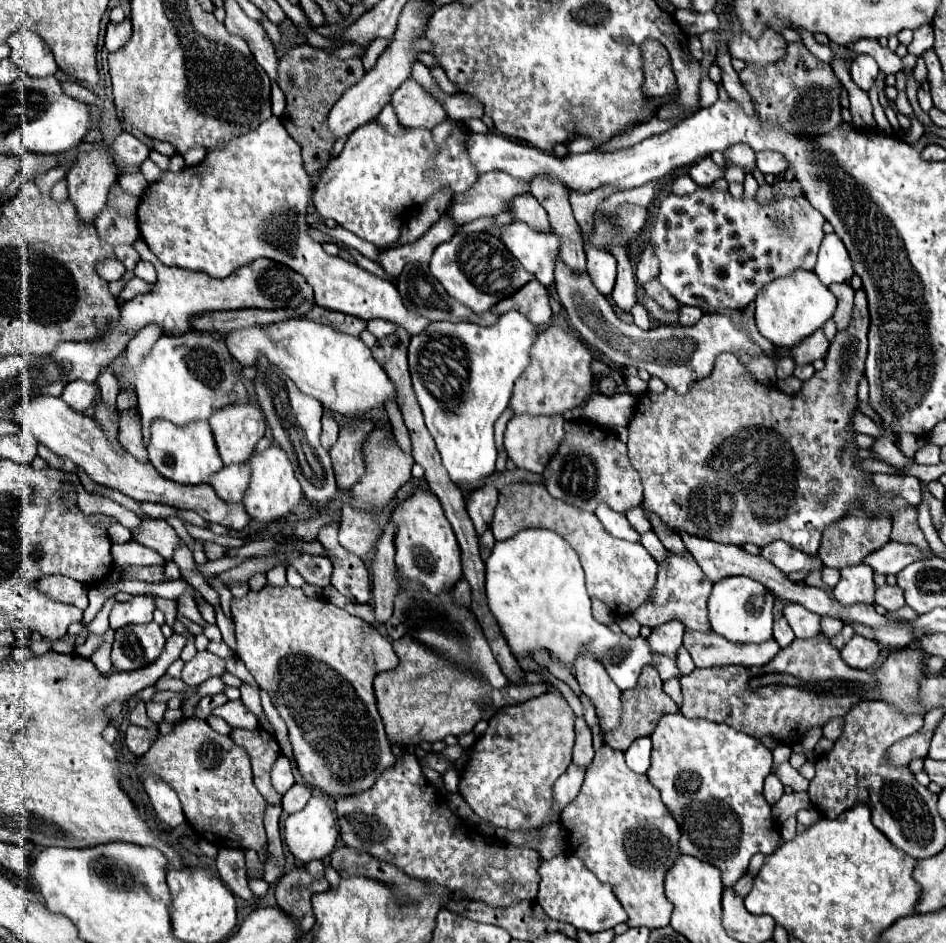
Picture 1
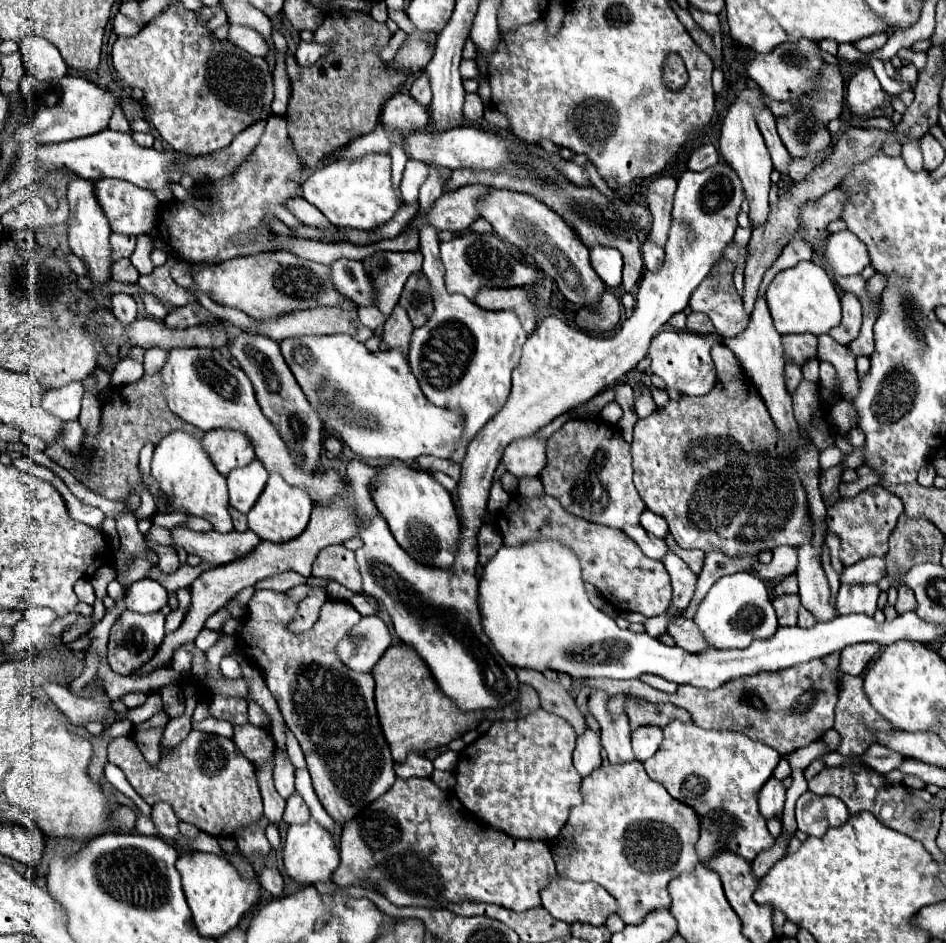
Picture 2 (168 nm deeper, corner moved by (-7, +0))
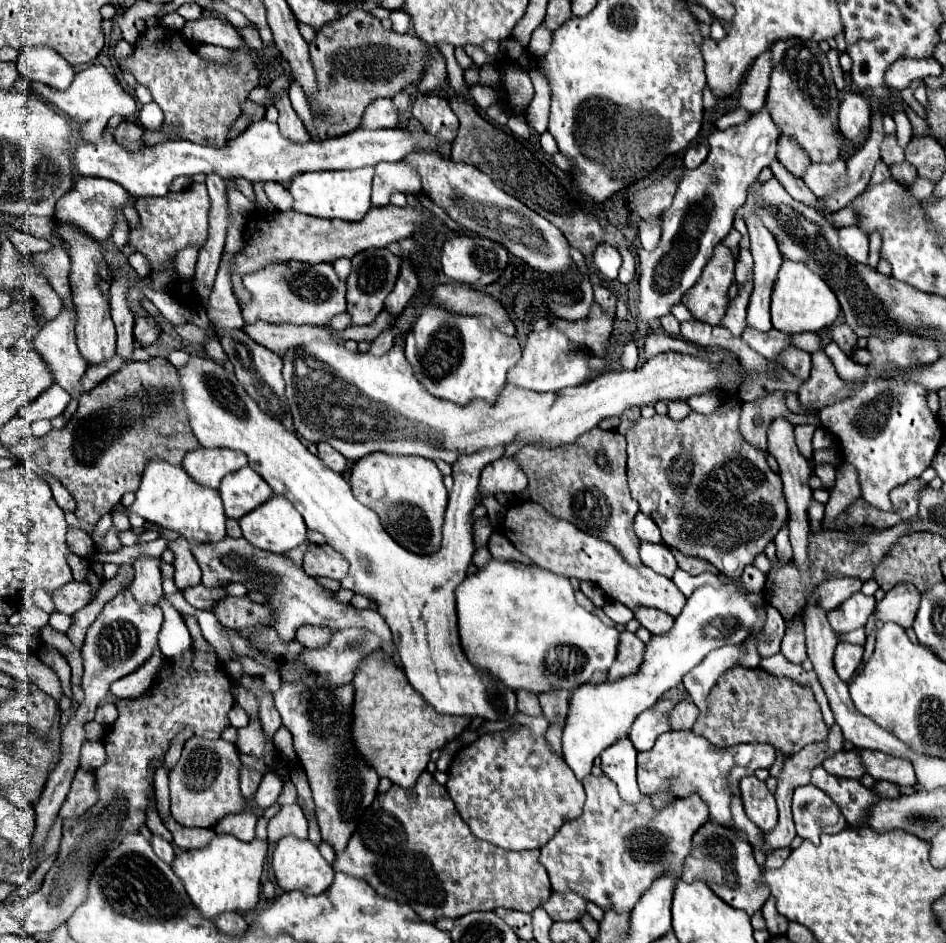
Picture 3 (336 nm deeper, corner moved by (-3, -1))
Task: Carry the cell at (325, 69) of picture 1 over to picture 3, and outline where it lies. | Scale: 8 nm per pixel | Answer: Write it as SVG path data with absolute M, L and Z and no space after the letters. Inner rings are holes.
M352 10L352 14L338 18L336 22L328 22L328 26L324 26L324 30L316 34L316 40L310 42L310 58L312 58L316 80L318 80L318 94L314 100L318 108L326 110L326 118L322 118L320 114L312 110L318 136L326 140L326 138L356 130L360 126L362 112L370 102L374 102L380 96L392 98L404 88L420 84L422 76L426 74L426 66L430 58L428 54L430 54L430 46L424 40L412 34L398 34L394 30L384 30L380 20L364 10Z

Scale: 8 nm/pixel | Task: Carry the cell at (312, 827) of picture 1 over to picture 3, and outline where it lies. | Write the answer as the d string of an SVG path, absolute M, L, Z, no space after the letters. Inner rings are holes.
M282 838L276 848L274 848L274 856L272 856L272 870L274 870L274 878L276 884L284 890L284 892L292 892L292 890L302 890L304 894L322 894L324 890L328 890L328 886L332 884L334 878L334 870L332 866L322 858L322 854L318 852L318 848L310 842L298 842L298 838Z

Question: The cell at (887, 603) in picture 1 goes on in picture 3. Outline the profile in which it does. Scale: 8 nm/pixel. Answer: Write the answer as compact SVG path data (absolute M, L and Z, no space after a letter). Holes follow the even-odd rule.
M898 584L886 592L876 604L874 616L878 622L896 622L902 628L912 628L920 606L920 592L912 584Z

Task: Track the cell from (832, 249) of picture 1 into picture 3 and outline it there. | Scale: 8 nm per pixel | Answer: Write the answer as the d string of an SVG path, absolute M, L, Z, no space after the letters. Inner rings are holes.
M844 226L838 228L838 236L840 236L840 246L844 248L844 252L854 258L856 262L868 264L868 236L866 232L862 232L858 226Z

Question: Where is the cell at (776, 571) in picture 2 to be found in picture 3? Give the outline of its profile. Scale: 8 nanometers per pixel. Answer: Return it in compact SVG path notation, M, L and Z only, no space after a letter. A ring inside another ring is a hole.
M750 564L750 566L744 568L744 572L742 572L742 576L740 576L740 582L742 582L742 586L746 588L746 592L756 594L756 592L762 592L764 582L766 582L766 576L764 576L756 566Z

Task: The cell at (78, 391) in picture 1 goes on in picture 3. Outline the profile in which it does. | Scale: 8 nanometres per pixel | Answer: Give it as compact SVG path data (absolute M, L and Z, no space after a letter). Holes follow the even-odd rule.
M52 384L48 390L44 390L36 400L32 400L30 404L22 406L20 408L20 416L28 422L34 422L34 420L52 420L56 416L60 416L66 408L66 404L70 402L70 394L66 390L62 390L60 386Z

